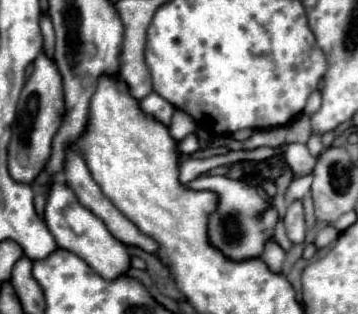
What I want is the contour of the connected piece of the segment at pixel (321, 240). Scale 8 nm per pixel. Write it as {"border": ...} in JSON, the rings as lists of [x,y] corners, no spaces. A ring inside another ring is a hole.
{"border":[[[327,225],[327,227],[323,227],[323,229],[317,233],[315,245],[317,245],[317,249],[323,249],[323,247],[327,247],[329,243],[333,243],[337,237],[339,237],[339,231],[337,231],[333,225]]]}

